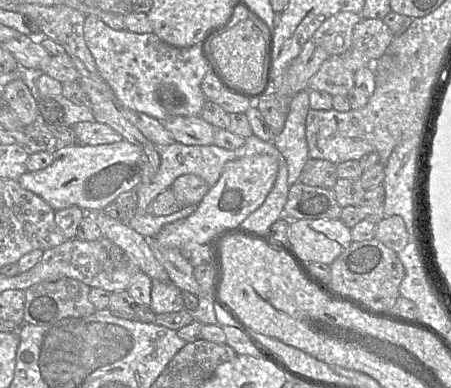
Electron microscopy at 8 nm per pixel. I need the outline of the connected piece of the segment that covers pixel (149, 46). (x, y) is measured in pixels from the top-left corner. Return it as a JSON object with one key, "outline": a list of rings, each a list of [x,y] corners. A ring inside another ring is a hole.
{"outline":[[[96,16],[85,17],[84,40],[98,72],[109,84],[121,105],[160,121],[175,116],[199,116],[206,101],[201,82],[208,70],[197,45],[179,48],[165,43],[154,33],[137,34],[128,30],[114,30]]]}

